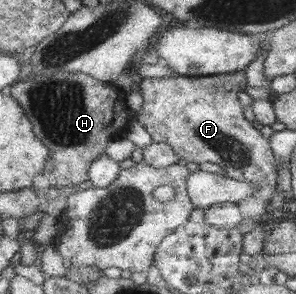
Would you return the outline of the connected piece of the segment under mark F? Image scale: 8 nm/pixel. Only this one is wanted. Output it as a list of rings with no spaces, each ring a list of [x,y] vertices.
[[[245,72],[223,74],[205,77],[165,76],[165,78],[143,78],[138,87],[144,97],[143,108],[137,120],[150,134],[154,142],[165,142],[186,162],[203,164],[212,162],[219,164],[227,171],[227,176],[239,180],[253,182],[259,186],[259,191],[253,195],[255,199],[264,202],[265,210],[271,204],[275,192],[279,192],[278,169],[276,153],[273,152],[271,140],[259,129],[255,128],[243,116],[243,104],[239,102],[239,94],[248,92],[248,80]]]

